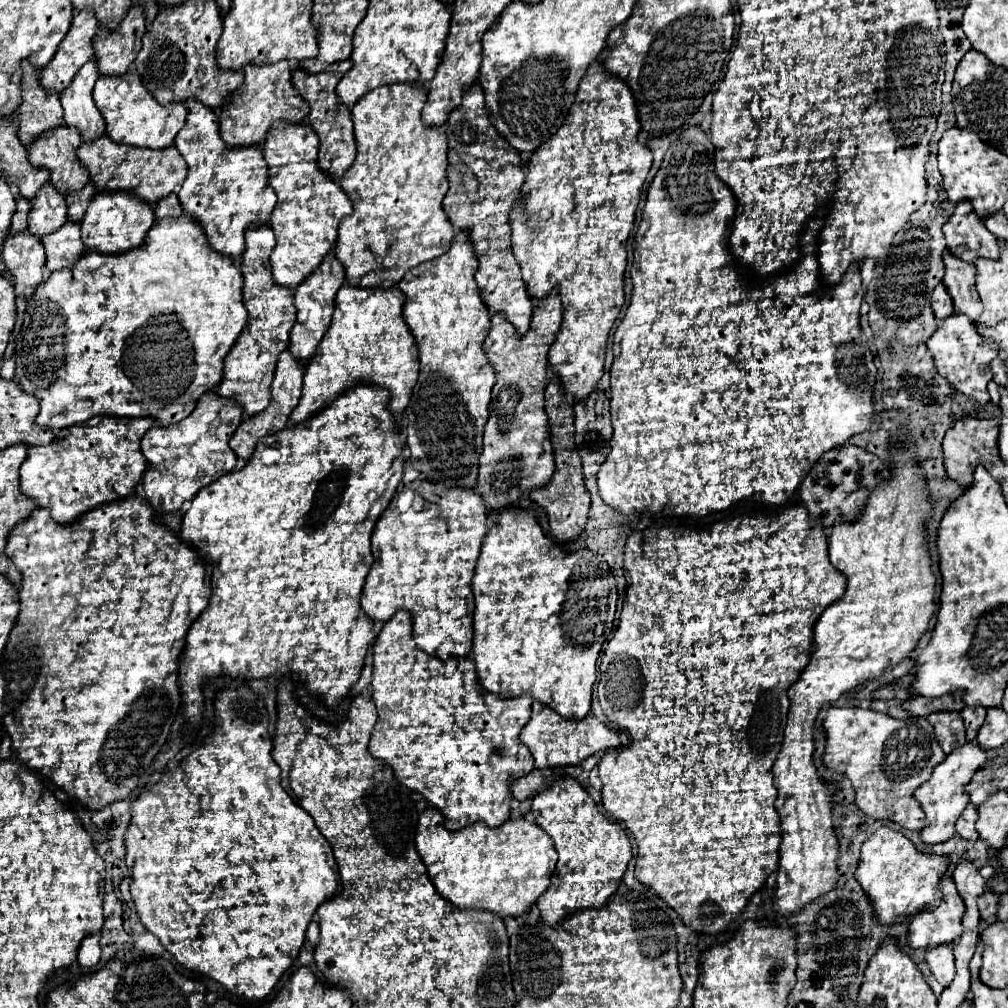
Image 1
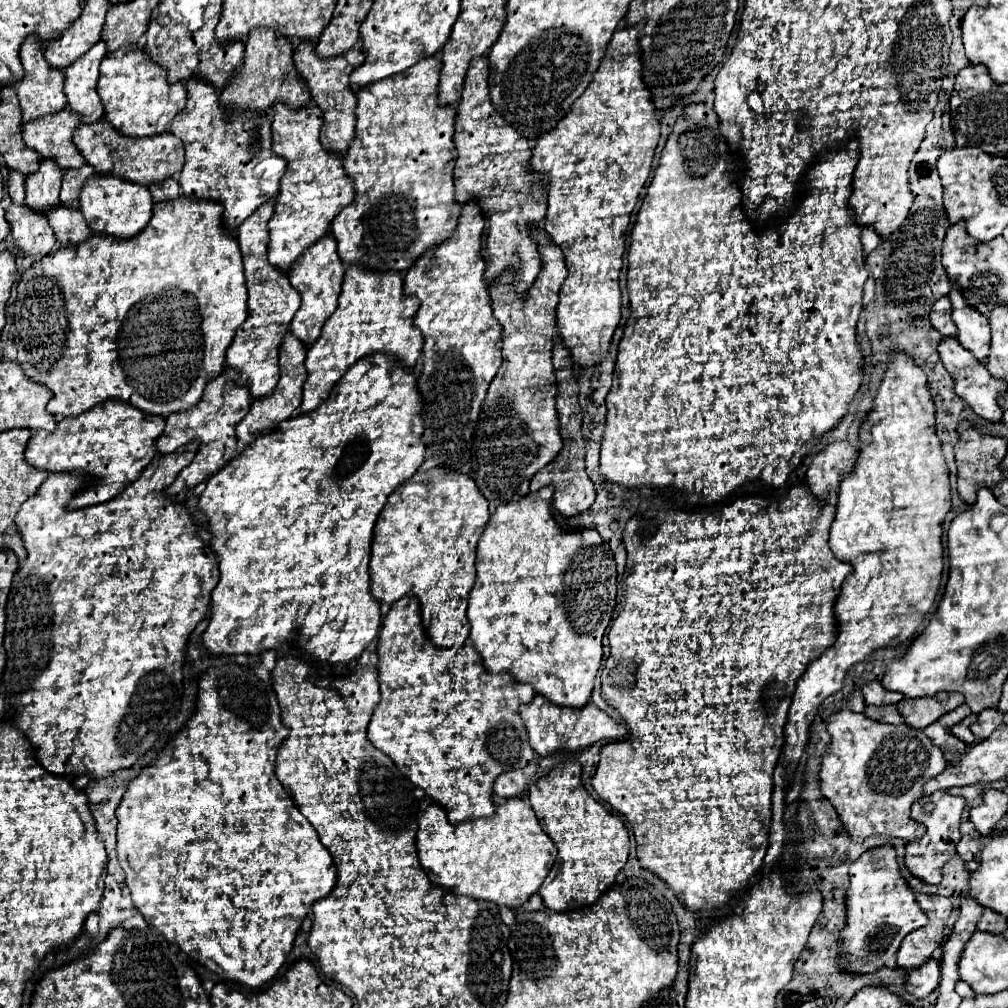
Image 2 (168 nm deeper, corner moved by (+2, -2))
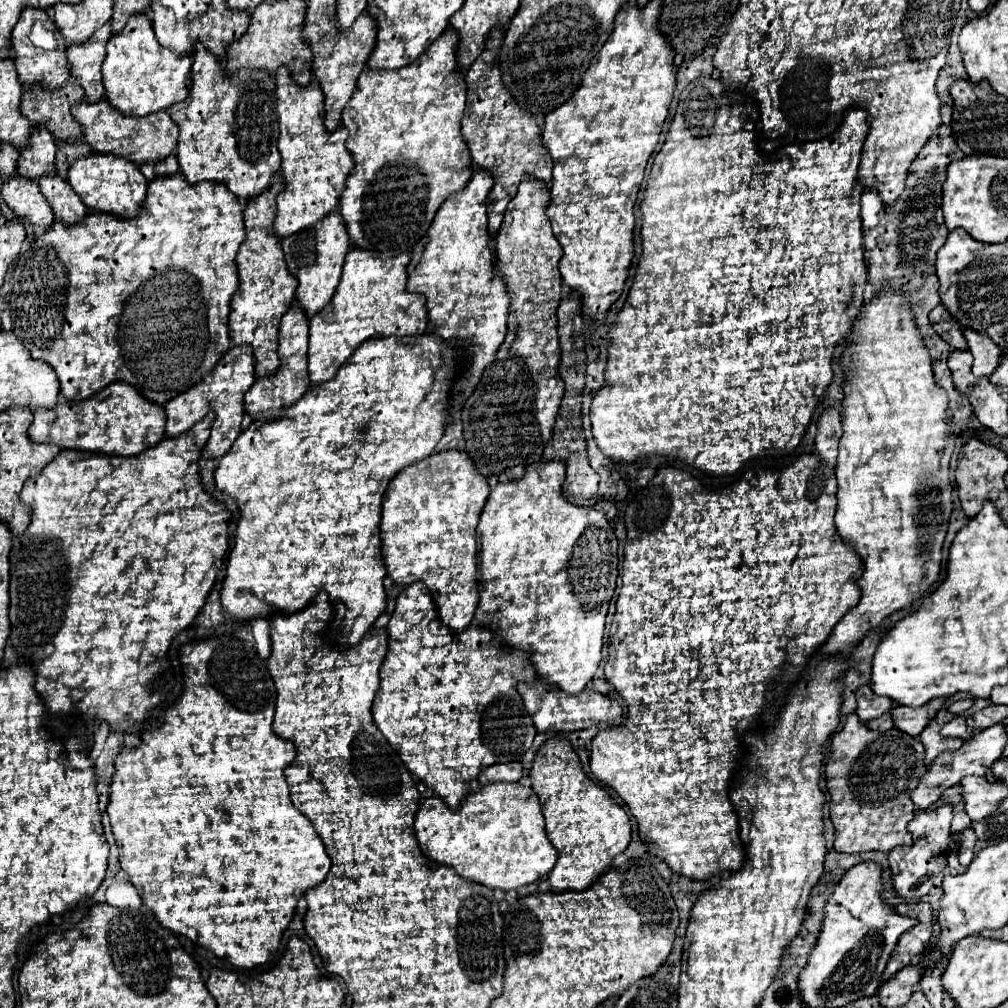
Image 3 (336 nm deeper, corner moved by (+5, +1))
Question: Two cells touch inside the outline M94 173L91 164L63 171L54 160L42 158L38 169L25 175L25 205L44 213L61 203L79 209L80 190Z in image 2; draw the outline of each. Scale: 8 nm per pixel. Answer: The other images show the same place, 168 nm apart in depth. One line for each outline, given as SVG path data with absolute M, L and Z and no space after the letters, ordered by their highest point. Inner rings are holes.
M41 159L38 169L31 174L25 175L25 205L46 211L52 206L61 204L59 195L63 170L52 159Z
M85 163L77 169L67 169L63 171L63 179L61 183L61 192L59 200L68 208L79 209L80 201L78 201L80 190L90 176L94 175L95 171L91 164Z

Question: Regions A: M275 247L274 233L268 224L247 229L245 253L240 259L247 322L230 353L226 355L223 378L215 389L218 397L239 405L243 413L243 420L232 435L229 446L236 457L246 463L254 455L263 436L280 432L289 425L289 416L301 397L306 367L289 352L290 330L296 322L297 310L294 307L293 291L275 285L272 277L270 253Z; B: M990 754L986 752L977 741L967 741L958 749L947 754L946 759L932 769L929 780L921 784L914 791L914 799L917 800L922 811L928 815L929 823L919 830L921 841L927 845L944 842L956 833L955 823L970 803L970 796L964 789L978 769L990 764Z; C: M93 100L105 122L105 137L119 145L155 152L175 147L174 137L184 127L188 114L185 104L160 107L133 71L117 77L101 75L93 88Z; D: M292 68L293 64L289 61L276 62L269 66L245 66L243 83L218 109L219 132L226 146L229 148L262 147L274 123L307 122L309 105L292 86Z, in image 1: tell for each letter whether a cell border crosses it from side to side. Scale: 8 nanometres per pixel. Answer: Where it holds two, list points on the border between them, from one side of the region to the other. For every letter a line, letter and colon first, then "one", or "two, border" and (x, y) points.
A: two, border (288, 350), (286, 349), (277, 359), (270, 385), (268, 405), (255, 416), (243, 419)
B: one
C: one
D: one

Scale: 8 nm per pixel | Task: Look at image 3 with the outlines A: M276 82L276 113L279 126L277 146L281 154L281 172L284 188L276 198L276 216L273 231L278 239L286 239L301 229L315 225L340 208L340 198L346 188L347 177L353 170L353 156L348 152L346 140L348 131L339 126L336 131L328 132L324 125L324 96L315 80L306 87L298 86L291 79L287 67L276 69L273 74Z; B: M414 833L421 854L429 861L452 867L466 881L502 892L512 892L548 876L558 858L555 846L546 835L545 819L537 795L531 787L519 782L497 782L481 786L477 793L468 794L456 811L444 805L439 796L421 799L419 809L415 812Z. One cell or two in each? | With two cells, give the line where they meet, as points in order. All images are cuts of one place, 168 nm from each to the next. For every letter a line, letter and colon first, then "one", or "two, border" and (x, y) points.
A: one
B: one

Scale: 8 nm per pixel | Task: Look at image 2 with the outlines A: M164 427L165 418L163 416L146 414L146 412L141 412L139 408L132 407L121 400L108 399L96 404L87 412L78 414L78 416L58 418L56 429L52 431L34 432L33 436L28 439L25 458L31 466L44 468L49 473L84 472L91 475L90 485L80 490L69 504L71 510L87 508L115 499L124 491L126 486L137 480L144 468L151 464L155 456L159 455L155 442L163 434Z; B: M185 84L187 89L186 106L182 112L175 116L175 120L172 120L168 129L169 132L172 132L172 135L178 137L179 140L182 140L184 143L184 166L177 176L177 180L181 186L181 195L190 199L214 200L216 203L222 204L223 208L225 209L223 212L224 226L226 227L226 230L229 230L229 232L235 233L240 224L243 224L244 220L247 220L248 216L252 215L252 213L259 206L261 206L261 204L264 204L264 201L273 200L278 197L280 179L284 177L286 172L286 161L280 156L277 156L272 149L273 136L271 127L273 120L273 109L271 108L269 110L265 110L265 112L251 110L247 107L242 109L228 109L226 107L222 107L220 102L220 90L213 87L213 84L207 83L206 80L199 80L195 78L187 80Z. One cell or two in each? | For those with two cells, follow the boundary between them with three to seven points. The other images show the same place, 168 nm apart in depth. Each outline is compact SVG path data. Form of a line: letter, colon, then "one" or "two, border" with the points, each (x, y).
A: one
B: one

